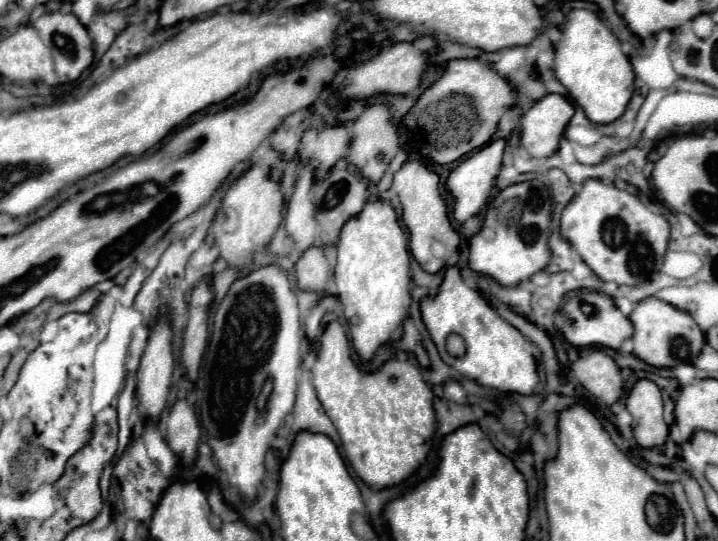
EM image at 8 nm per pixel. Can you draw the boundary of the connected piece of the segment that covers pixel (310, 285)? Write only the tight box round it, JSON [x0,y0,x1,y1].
[296,246,330,290]

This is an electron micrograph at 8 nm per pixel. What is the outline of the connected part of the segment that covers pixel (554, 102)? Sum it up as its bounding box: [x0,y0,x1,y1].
[522,94,574,158]

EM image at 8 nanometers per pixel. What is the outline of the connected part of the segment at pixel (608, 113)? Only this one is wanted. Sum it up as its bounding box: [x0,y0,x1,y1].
[554,10,634,124]

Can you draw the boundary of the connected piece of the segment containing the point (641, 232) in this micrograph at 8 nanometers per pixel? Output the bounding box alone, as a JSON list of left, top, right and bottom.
[560,180,670,286]

